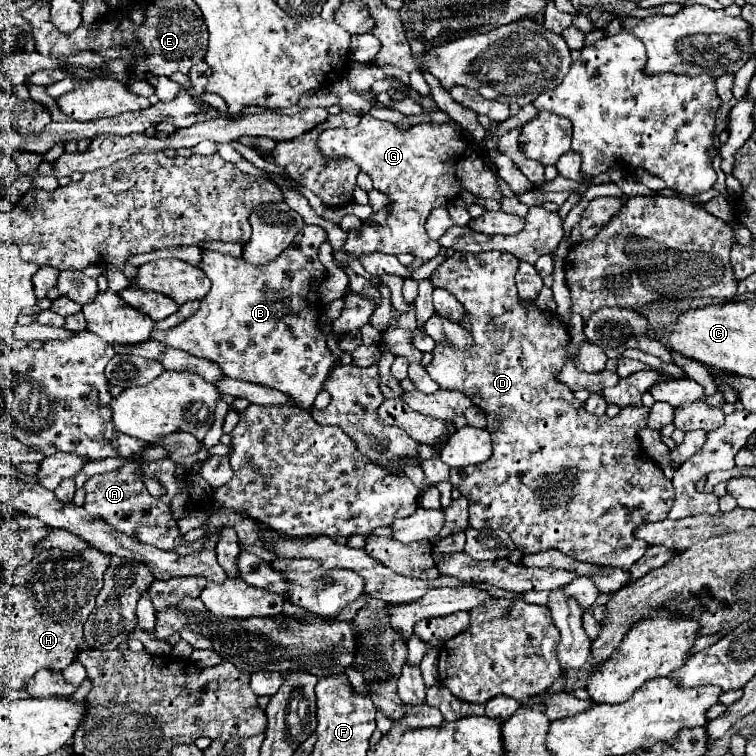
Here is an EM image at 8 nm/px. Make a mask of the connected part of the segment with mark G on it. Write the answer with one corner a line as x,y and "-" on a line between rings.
362,116
356,128
334,128
324,130
318,138
318,148
328,158
350,158
362,172
374,180
374,190
390,198
390,206
372,212
362,220
360,230
348,232
348,238
340,250
332,256
342,268
348,268
348,256
360,258
362,254
402,254
408,252
416,258
434,258
440,252
440,244
428,238
424,222
432,208
444,206
458,198
462,190
472,192
480,198
502,198
498,188
498,174
492,170
490,162
484,160
482,150
476,142
468,140
454,124
416,124
410,132
396,132
391,122
376,120
372,116

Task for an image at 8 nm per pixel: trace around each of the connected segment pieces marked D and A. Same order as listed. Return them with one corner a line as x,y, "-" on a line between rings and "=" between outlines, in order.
456,252
430,276
434,288
448,290
468,308
460,324
472,334
474,346
468,350
454,350
450,344
438,342
426,372
442,390
464,392
474,406
486,412
488,432
494,444
494,454
486,462
450,470
450,482
470,502
470,526
478,530
506,530
522,554
554,548
580,562
628,570
648,550
648,544
634,538
636,528
646,522
664,520
674,498
672,482
640,446
638,430
646,426
648,408
622,408
616,418
594,416
556,380
562,368
558,354
562,352
564,358
570,334
556,314
538,310
534,302
520,300
514,280
518,262
516,256
502,252
=
170,458
166,460
158,460
158,462
148,462
142,470
156,478
158,482
164,484
164,488
168,490
168,494
164,494
162,498
154,498
148,494
142,476
136,472
136,464
134,462
124,462
120,468
106,472
102,476
92,476
86,484
86,502
84,508
88,510
88,514
92,514
94,518
100,518
104,522
108,522
110,526
114,526
116,530
124,532
124,534
132,534
134,538
138,538
144,544
152,544
156,548
164,548
164,550
172,550
176,544
182,542
182,536
178,532
178,524
172,518
172,510
170,510
170,500
176,496
178,490
186,490
186,484
180,482
174,476
174,462

